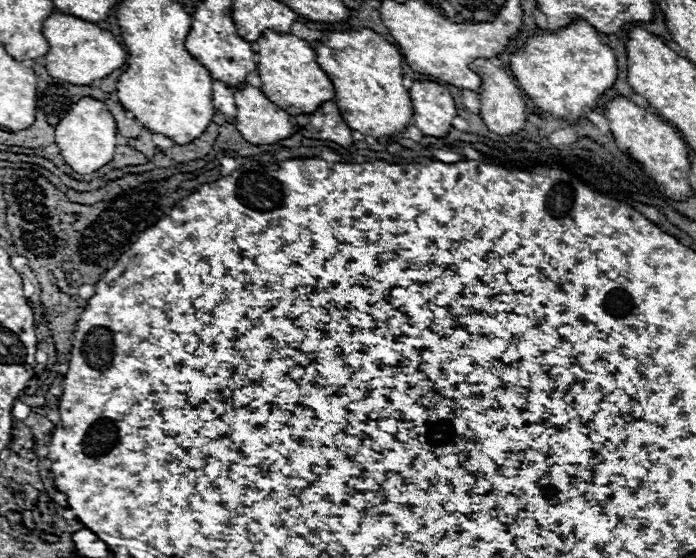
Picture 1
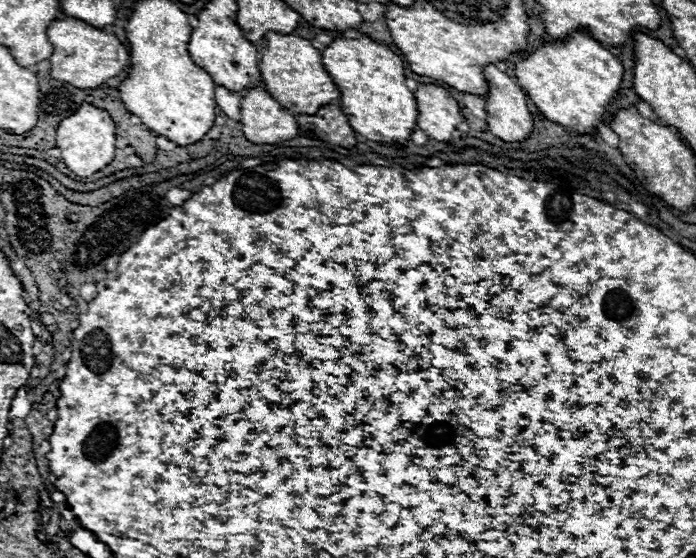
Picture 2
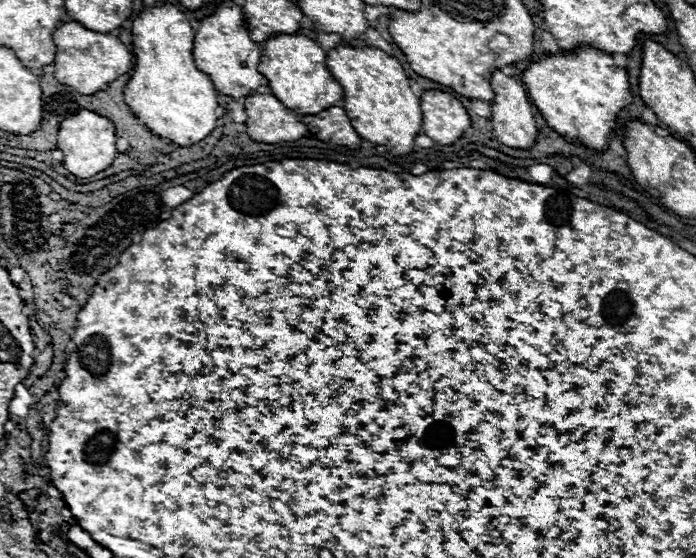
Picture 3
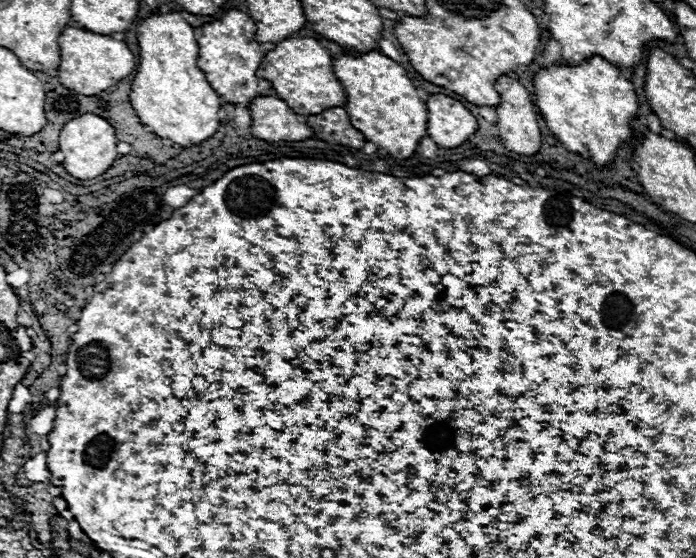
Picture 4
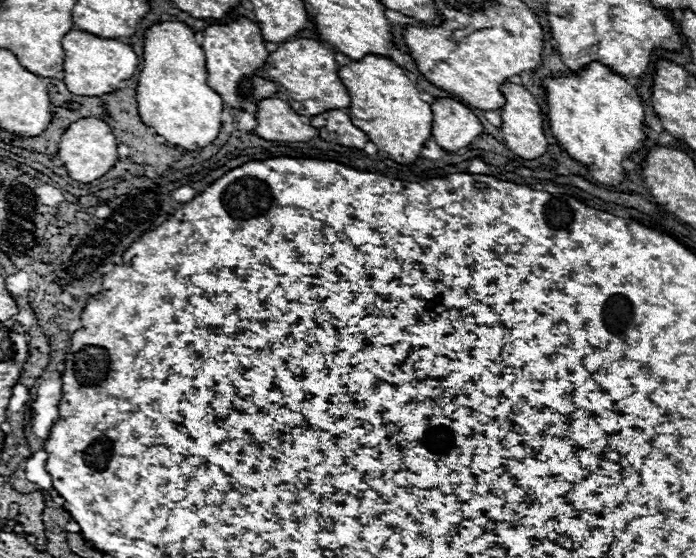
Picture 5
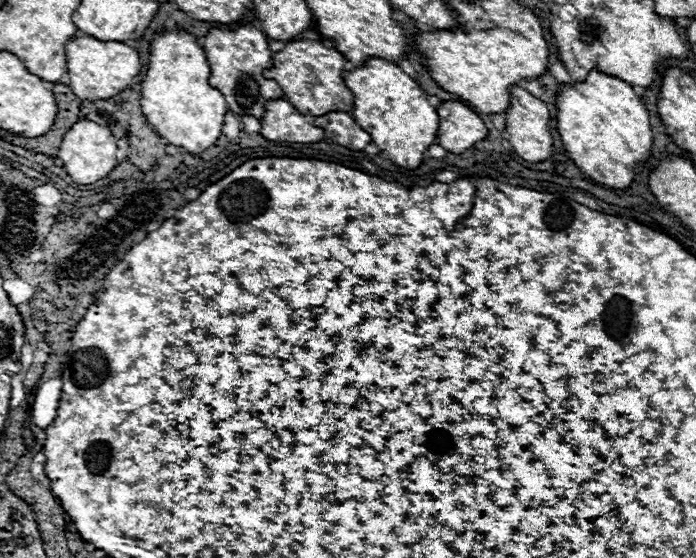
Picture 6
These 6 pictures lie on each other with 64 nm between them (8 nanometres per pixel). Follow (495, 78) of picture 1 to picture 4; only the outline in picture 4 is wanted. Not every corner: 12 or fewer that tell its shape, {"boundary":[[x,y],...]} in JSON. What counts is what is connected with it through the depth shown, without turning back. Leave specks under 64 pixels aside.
{"boundary":[[500,76],[500,142],[532,156],[542,146],[530,92]]}

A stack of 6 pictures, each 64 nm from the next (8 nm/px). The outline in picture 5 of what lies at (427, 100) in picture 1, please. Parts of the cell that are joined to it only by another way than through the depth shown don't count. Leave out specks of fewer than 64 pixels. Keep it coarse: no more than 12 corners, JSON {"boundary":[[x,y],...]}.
{"boundary":[[452,98],[432,104],[432,140],[448,152],[484,132],[478,116]]}

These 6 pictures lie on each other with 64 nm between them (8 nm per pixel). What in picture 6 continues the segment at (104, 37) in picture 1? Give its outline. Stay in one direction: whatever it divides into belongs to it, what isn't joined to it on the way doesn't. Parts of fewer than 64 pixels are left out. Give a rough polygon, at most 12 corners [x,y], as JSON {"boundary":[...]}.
{"boundary":[[92,36],[66,44],[78,98],[124,92],[142,62],[124,42]]}

